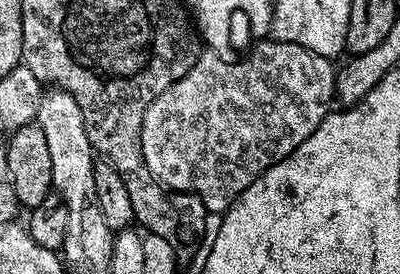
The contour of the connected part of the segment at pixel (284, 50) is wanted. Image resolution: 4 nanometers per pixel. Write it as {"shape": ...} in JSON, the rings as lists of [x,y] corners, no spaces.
{"shape":[[[275,40],[257,41],[243,57],[230,62],[220,59],[213,52],[201,53],[200,59],[194,64],[194,68],[190,68],[190,72],[186,72],[186,76],[182,76],[182,80],[170,84],[170,88],[166,88],[166,92],[162,92],[146,108],[142,120],[142,156],[146,160],[146,168],[150,168],[150,172],[157,182],[168,187],[169,190],[197,194],[202,200],[202,204],[208,209],[208,213],[223,214],[234,204],[238,195],[246,192],[246,188],[250,188],[250,184],[254,184],[254,180],[259,174],[265,174],[274,164],[278,164],[286,156],[294,153],[298,144],[302,144],[302,140],[309,138],[314,132],[314,128],[318,128],[318,124],[322,124],[322,120],[334,106],[336,71],[337,67],[334,65],[333,59],[318,56],[312,49],[307,50],[298,44]]]}

